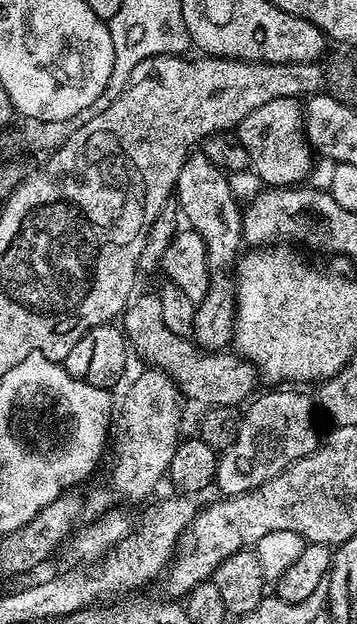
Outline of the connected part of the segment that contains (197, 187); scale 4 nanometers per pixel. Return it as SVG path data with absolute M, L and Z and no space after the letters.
M189 153L176 181L174 198L179 202L179 213L185 219L188 217L187 225L196 230L198 236L202 236L208 253L208 264L224 264L226 267L231 267L241 257L240 246L242 247L244 242L244 229L242 228L242 206L234 192L231 191L225 171L210 164L210 160L206 160L204 153Z

